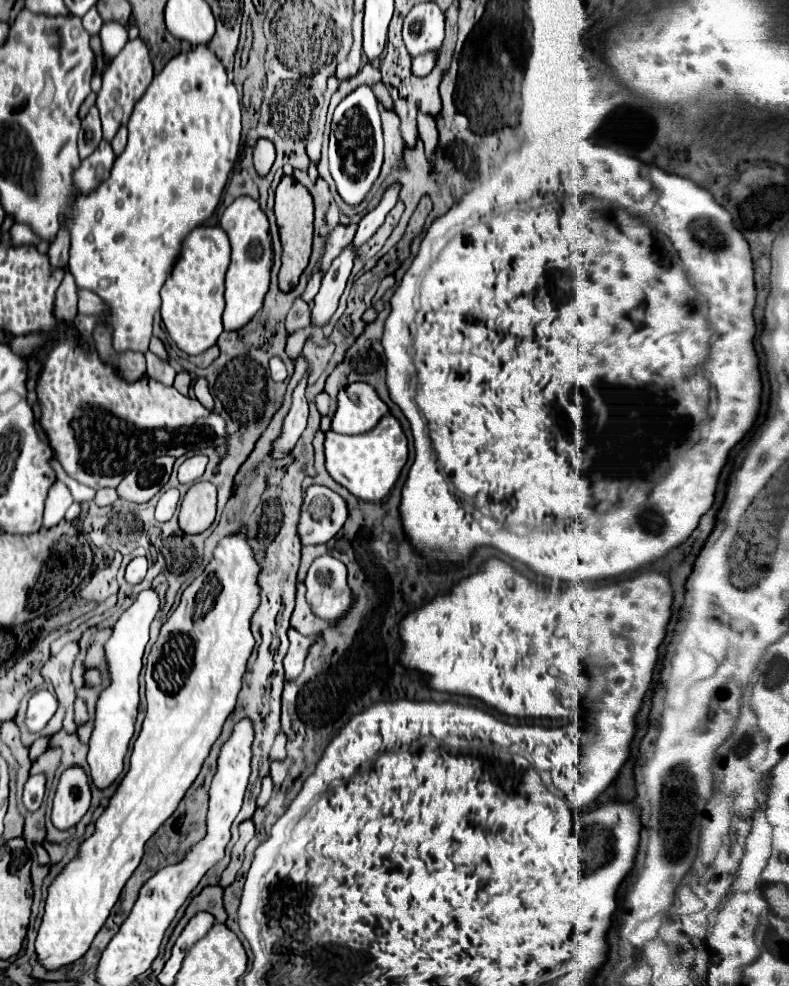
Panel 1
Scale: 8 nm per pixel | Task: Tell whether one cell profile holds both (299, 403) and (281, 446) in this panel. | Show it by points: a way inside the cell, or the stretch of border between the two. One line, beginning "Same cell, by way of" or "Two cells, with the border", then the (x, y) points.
Same cell, by way of (293, 431)

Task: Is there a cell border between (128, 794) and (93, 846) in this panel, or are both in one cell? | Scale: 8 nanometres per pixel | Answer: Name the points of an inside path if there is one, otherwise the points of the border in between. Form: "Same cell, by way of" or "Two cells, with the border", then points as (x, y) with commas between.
Same cell, by way of (91, 845)

